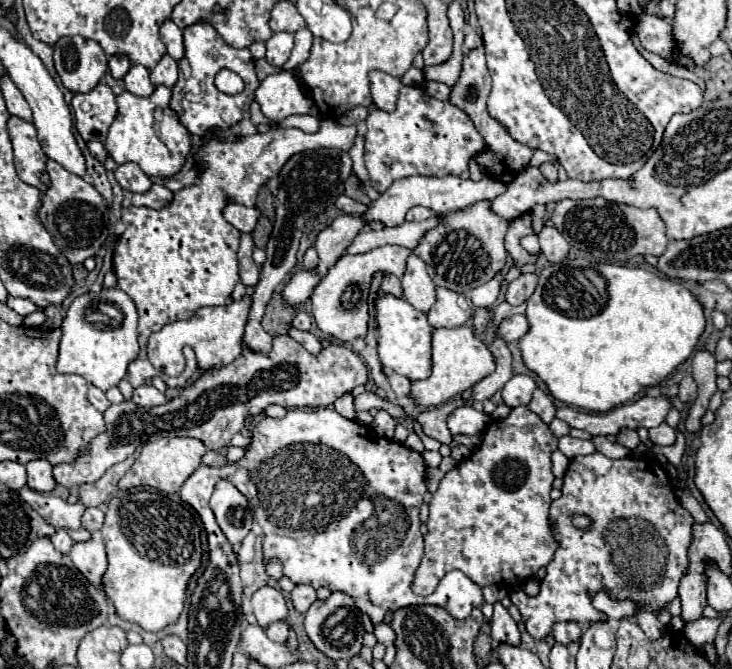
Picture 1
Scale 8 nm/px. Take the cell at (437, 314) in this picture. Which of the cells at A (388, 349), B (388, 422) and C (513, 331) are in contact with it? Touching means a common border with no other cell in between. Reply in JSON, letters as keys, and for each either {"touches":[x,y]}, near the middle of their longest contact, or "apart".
{"A":{"touches":[428,321]},"B":"apart","C":"apart"}

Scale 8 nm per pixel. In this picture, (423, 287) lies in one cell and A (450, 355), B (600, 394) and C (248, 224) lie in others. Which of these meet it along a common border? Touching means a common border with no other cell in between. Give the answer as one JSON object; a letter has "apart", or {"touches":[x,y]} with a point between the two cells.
{"A":"apart","B":"apart","C":"apart"}

